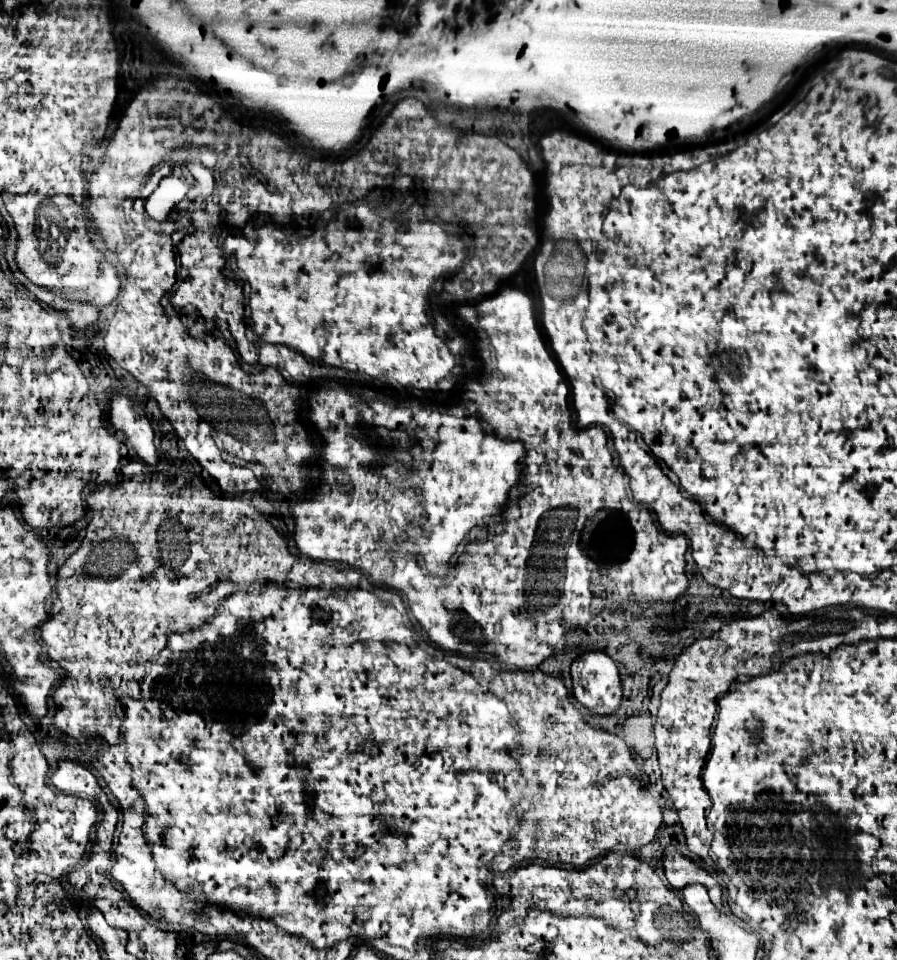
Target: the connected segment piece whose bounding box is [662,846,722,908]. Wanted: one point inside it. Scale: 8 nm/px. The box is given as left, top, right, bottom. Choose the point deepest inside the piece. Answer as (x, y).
(680, 870)

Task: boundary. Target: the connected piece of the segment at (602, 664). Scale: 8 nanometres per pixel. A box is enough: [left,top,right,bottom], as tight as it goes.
[572,650,622,714]

